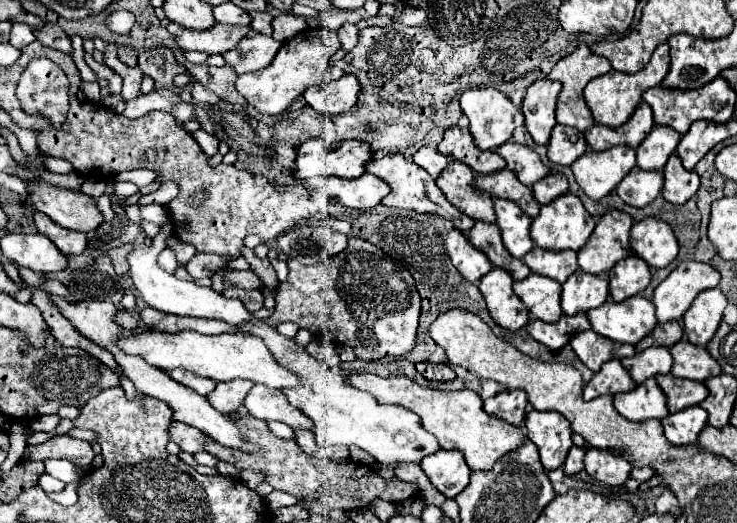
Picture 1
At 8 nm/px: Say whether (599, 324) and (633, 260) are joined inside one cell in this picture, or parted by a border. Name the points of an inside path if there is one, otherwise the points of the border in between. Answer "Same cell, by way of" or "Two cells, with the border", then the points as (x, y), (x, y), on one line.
Two cells, with the border (610, 299), (616, 301), (617, 303), (622, 303), (623, 301), (626, 301), (627, 299), (634, 297), (635, 295), (643, 294)

